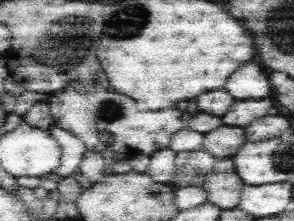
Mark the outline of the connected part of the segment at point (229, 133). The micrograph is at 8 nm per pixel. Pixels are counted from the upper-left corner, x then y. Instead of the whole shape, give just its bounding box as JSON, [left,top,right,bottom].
[203,127,245,160]

